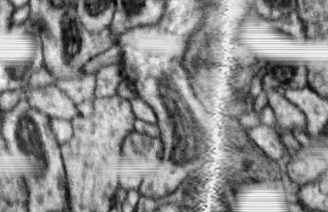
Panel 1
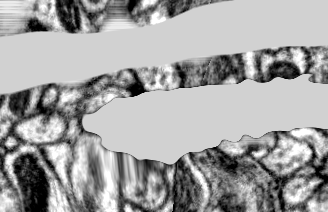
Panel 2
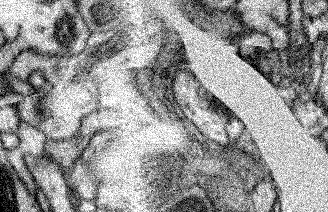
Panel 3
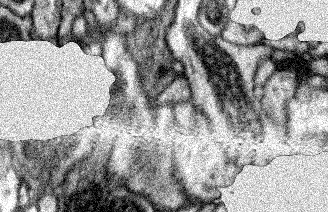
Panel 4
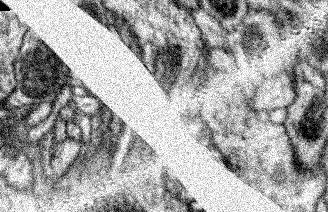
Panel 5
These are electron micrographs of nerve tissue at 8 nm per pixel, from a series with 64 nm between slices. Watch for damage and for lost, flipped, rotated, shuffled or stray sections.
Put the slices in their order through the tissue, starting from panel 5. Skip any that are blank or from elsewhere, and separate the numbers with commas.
5, 1, 2, 3, 4

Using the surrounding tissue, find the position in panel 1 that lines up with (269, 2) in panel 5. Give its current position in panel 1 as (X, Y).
(56, 6)

